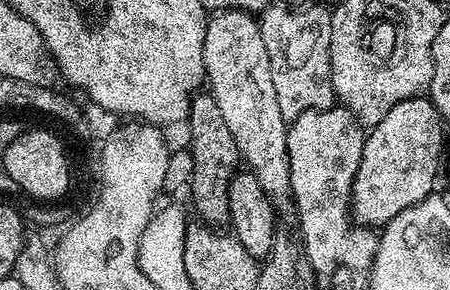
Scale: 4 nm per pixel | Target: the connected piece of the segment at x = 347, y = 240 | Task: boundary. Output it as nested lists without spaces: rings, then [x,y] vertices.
[[[341,107],[309,109],[289,122],[286,142],[290,191],[298,229],[302,232],[300,245],[305,260],[307,257],[318,273],[334,273],[338,265],[346,269],[369,270],[378,249],[378,237],[370,234],[373,232],[369,228],[355,224],[348,208],[351,204],[350,186],[354,184],[364,142],[364,129],[358,118]]]

